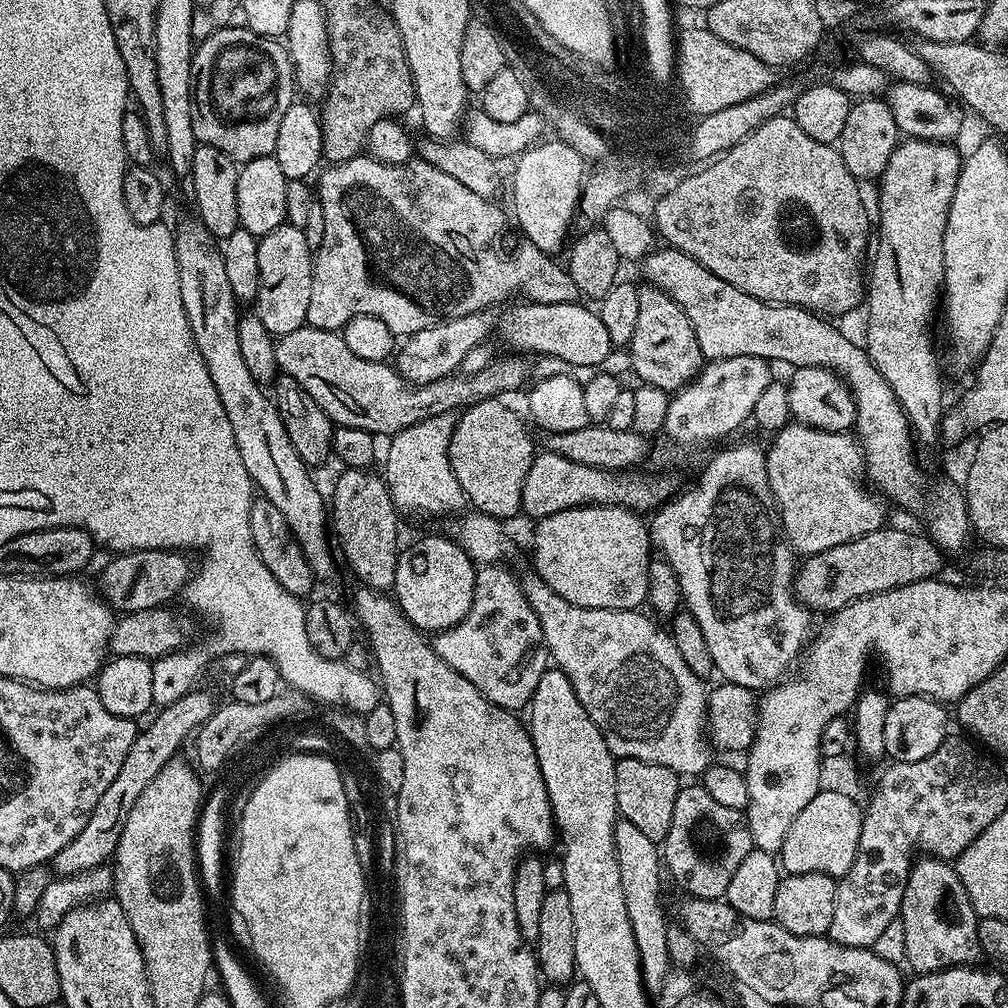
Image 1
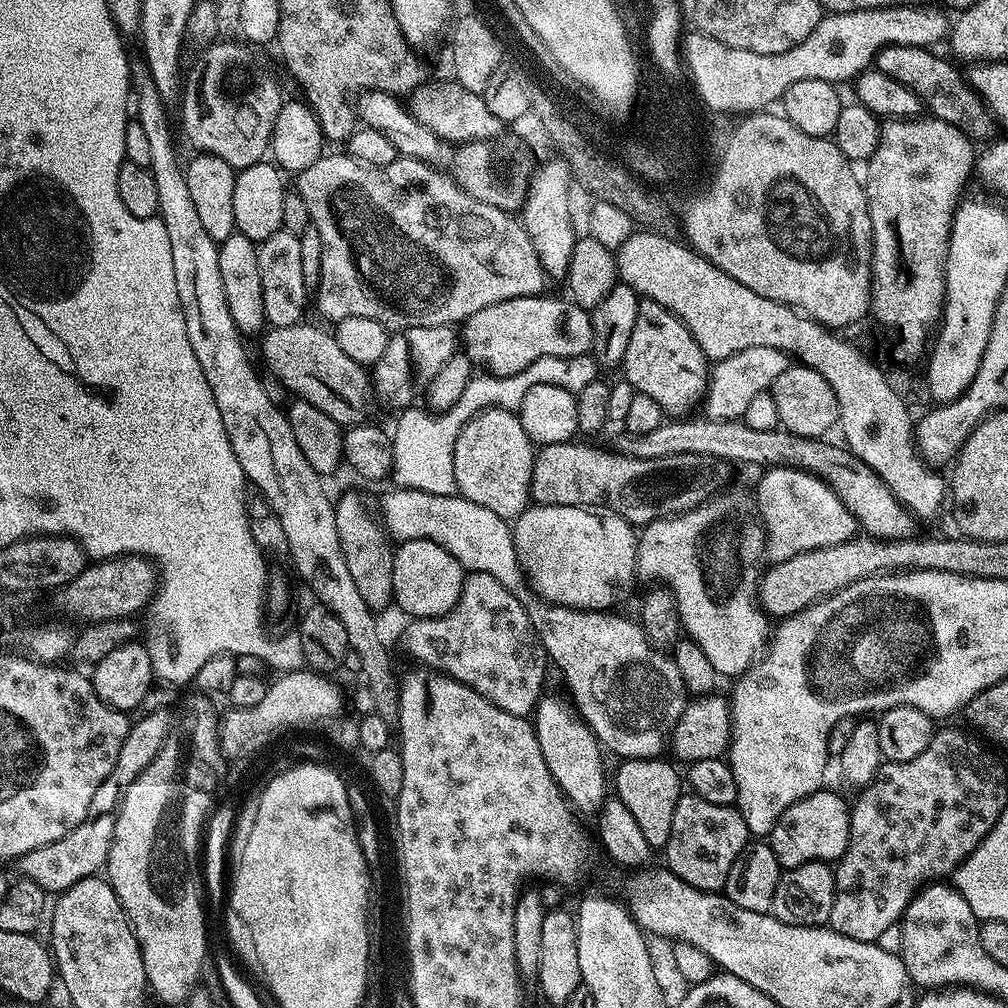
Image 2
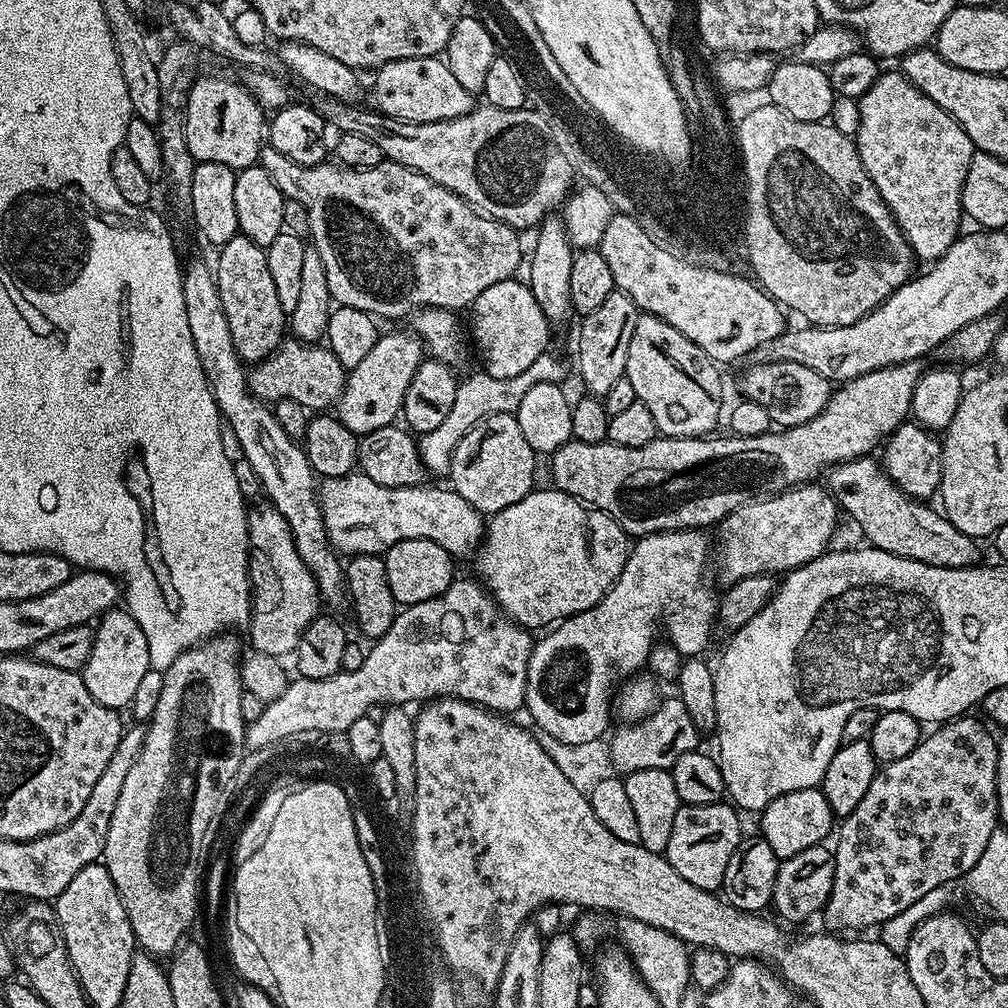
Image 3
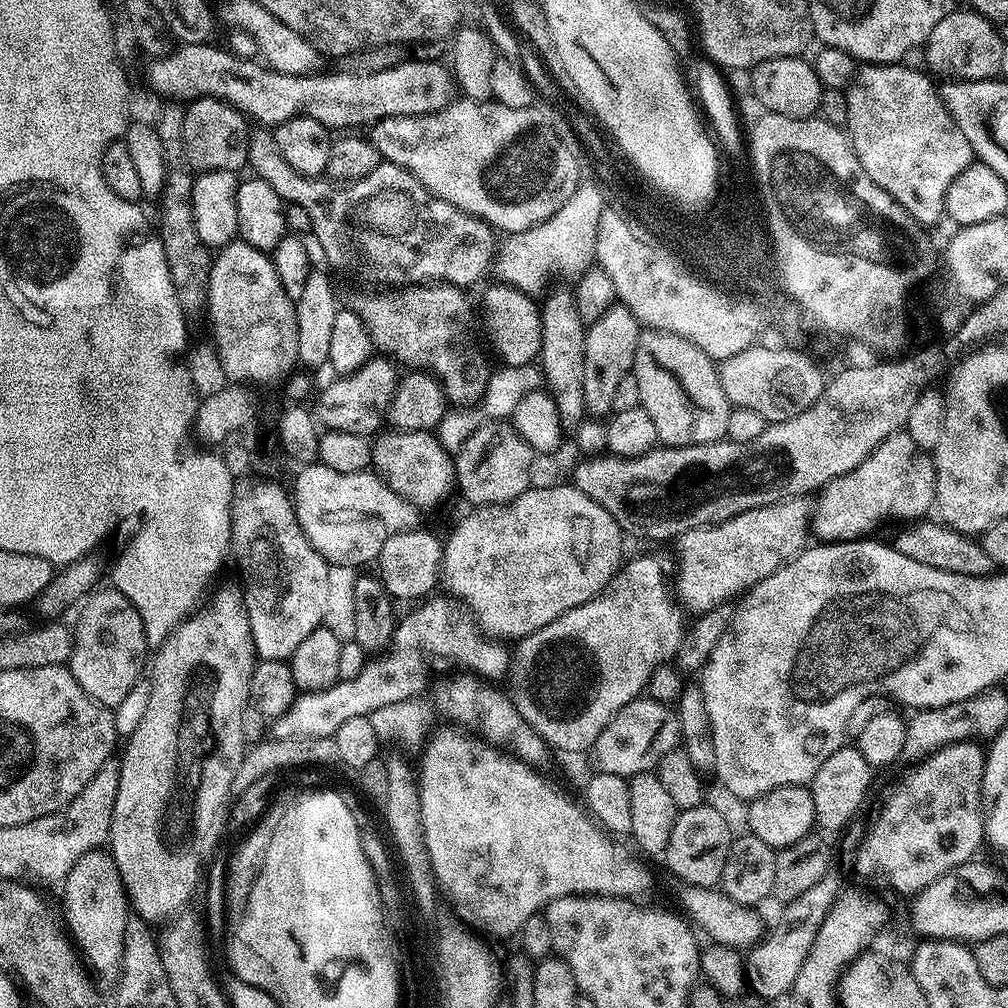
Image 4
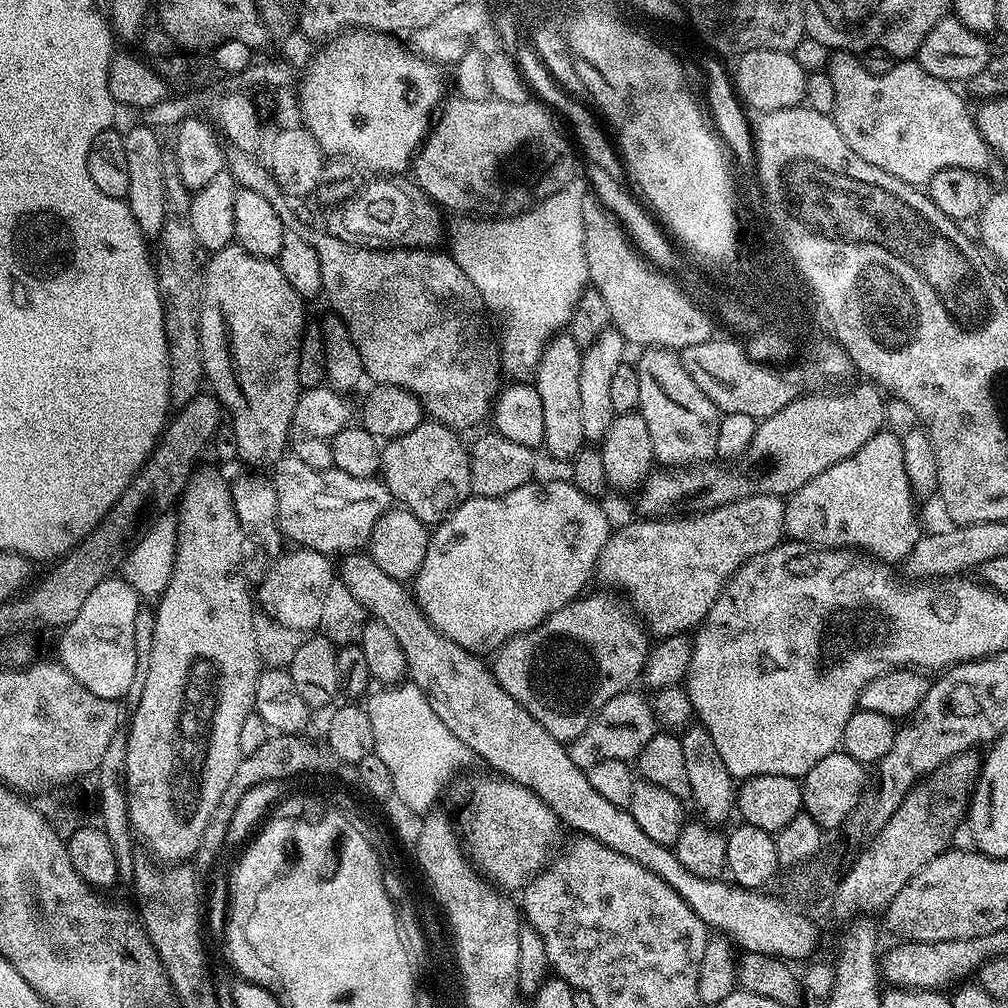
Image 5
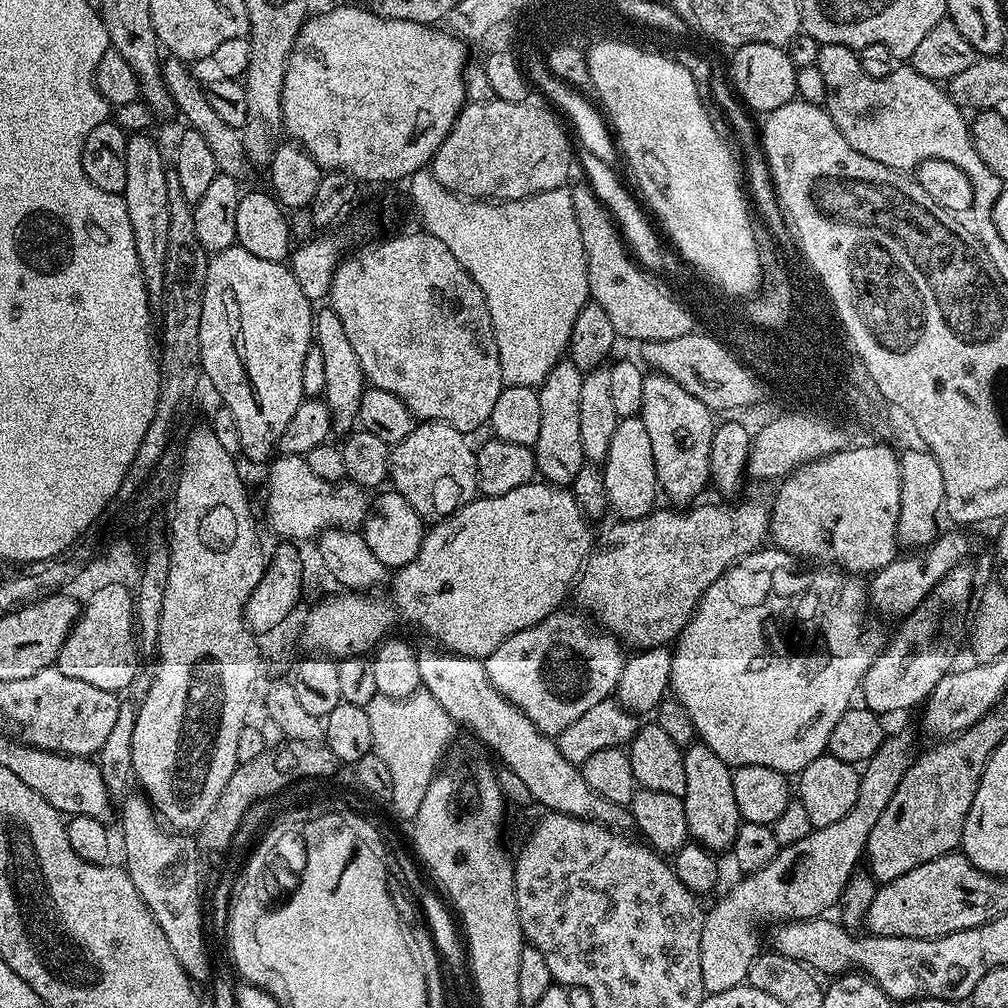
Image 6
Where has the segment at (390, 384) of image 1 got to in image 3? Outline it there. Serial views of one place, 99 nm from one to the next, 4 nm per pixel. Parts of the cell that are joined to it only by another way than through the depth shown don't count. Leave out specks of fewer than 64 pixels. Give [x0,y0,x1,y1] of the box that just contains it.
[247,338,346,410]

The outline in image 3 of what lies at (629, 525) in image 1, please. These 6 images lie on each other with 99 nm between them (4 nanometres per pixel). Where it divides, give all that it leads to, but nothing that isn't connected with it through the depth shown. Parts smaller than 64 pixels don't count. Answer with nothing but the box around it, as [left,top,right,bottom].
[474,488,630,630]

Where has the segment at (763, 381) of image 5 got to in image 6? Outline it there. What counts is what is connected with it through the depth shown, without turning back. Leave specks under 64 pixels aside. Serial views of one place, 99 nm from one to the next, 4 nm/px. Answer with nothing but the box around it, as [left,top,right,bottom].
[639,330,761,413]

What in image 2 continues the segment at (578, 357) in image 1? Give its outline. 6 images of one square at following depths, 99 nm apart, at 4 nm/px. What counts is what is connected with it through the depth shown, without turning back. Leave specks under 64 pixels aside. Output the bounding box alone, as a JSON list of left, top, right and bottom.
[462,296,592,376]

